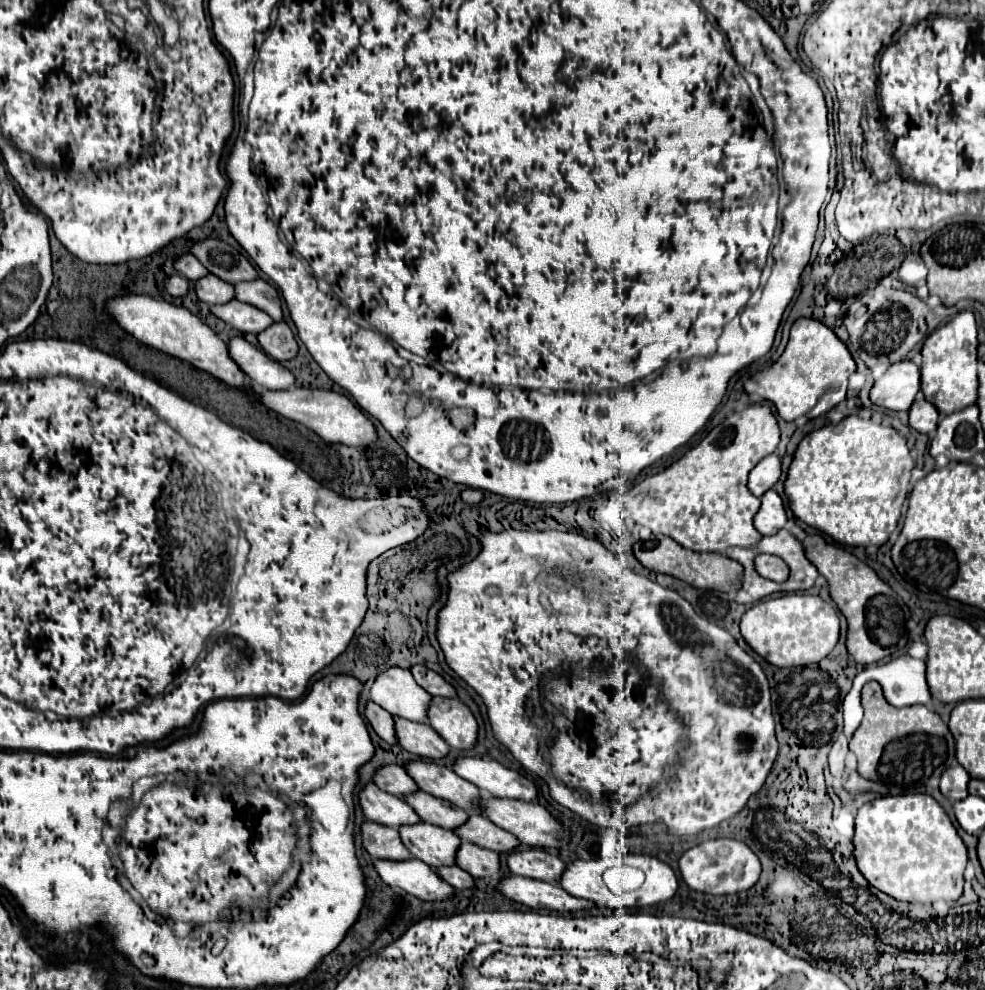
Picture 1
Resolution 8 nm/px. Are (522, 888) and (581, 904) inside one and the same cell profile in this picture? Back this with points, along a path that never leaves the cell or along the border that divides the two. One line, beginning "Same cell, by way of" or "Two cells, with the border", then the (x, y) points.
Same cell, by way of (543, 894), (558, 901), (566, 898)

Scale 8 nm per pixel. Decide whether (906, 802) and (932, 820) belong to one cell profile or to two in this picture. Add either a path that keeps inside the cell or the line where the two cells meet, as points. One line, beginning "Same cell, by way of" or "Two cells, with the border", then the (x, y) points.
Same cell, by way of (915, 799), (931, 821)

